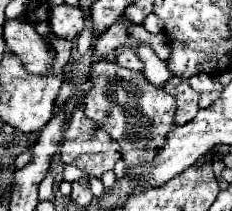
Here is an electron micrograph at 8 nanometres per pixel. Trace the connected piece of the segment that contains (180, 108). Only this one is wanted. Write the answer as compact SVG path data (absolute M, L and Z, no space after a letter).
M172 77L166 83L166 91L170 95L176 97L176 115L174 115L174 123L176 125L184 125L188 121L192 121L198 113L198 93L188 85L186 79L178 79Z

